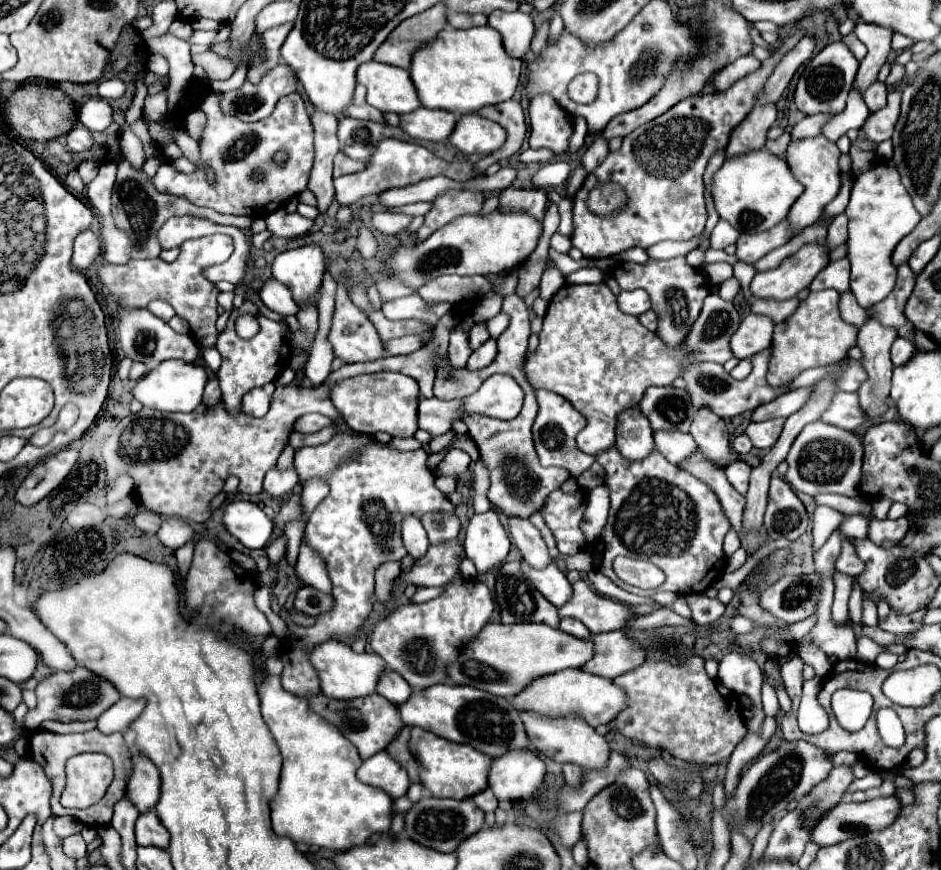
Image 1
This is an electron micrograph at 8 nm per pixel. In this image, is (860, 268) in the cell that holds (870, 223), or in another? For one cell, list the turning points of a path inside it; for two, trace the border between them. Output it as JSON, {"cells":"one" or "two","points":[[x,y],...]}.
{"cells":"one","points":[[861,246]]}

